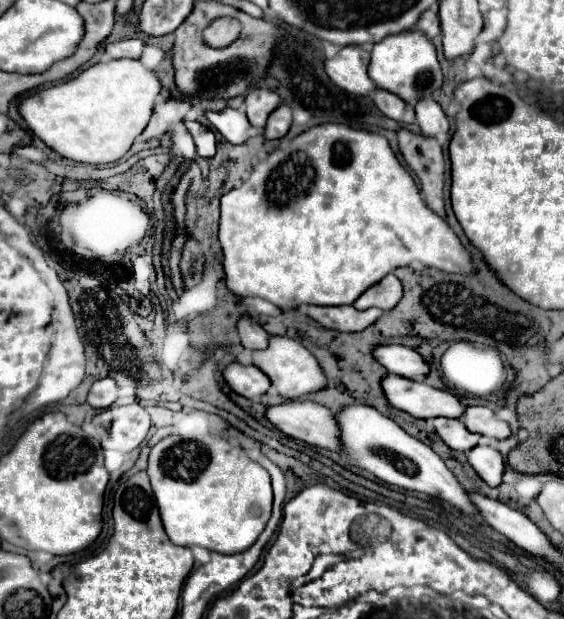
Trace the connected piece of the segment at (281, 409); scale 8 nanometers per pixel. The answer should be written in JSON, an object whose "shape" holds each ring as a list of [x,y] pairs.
{"shape":[[[291,400],[267,408],[267,418],[281,432],[307,444],[341,452],[341,430],[333,412],[311,400]]]}

